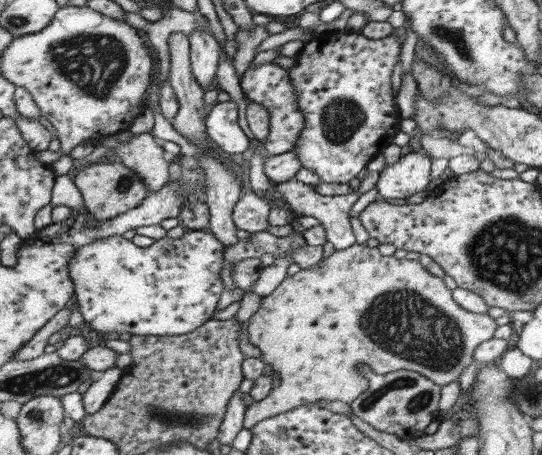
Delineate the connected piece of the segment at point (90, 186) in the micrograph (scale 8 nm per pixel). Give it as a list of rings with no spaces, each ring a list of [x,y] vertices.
[[[121,161],[89,165],[73,178],[85,198],[86,209],[98,219],[113,219],[136,209],[150,195],[148,185],[138,176],[138,173]]]

